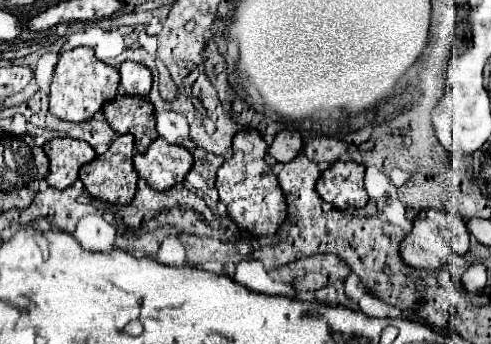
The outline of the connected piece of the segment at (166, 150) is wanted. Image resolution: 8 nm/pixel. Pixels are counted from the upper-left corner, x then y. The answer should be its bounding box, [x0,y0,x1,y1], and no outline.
[133,137,193,191]

